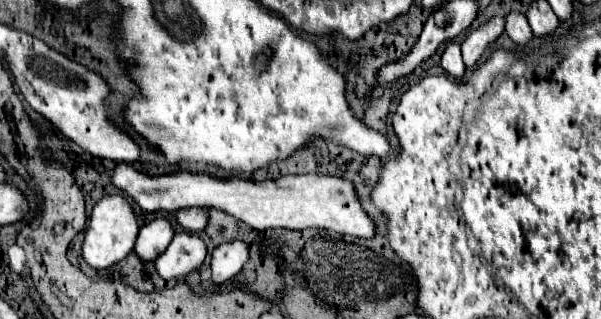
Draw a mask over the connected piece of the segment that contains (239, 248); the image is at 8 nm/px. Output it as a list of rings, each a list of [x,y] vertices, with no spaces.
[[[231,240],[227,244],[217,246],[211,260],[213,282],[215,284],[227,282],[243,268],[247,260],[249,260],[249,248],[247,244],[243,244],[243,240]]]

